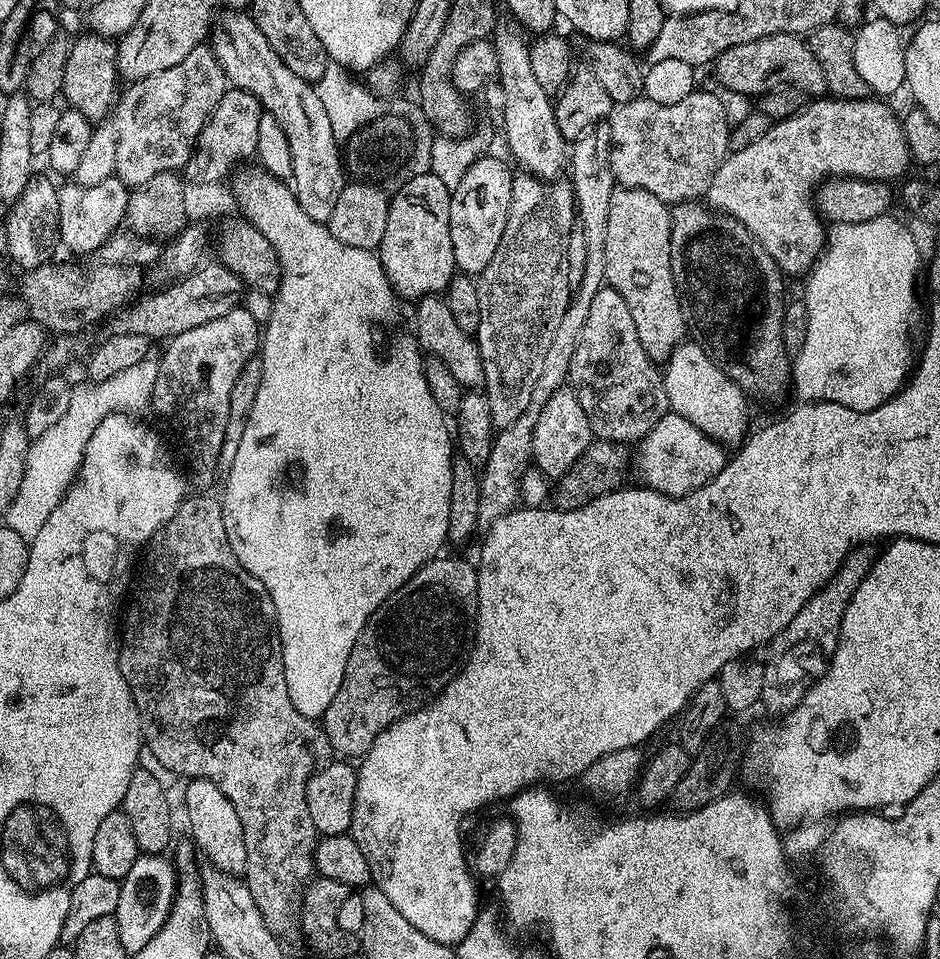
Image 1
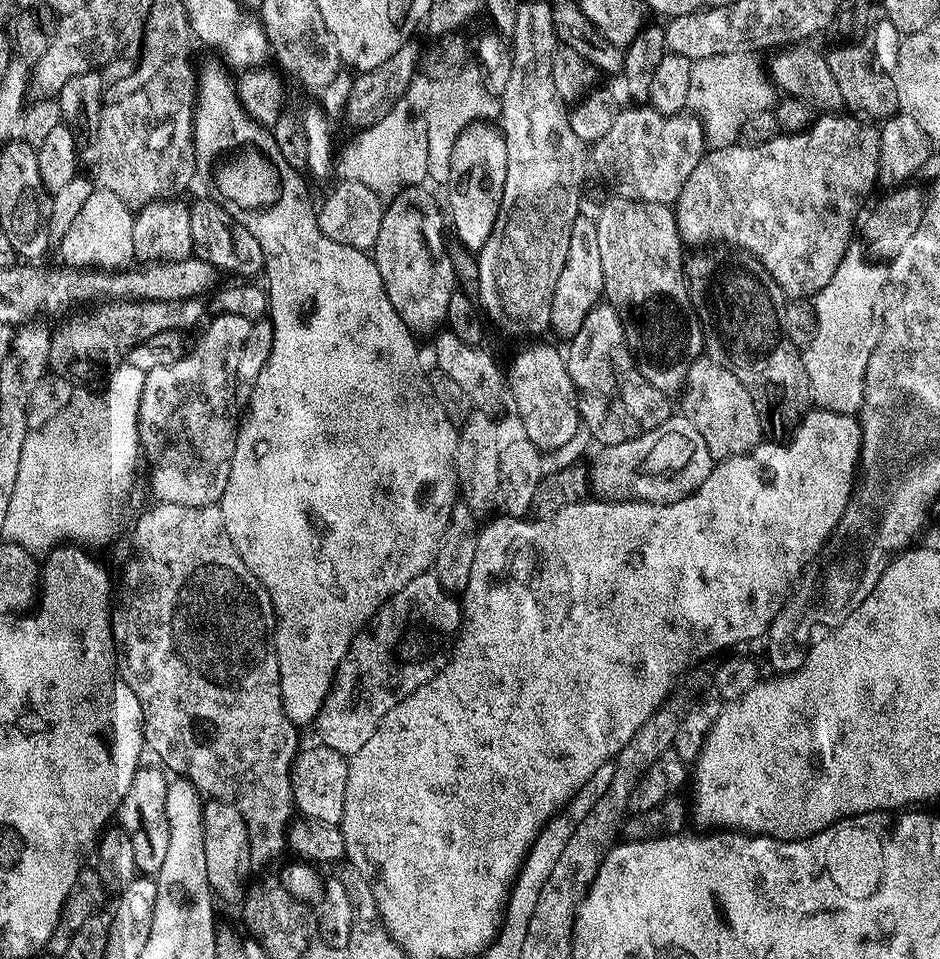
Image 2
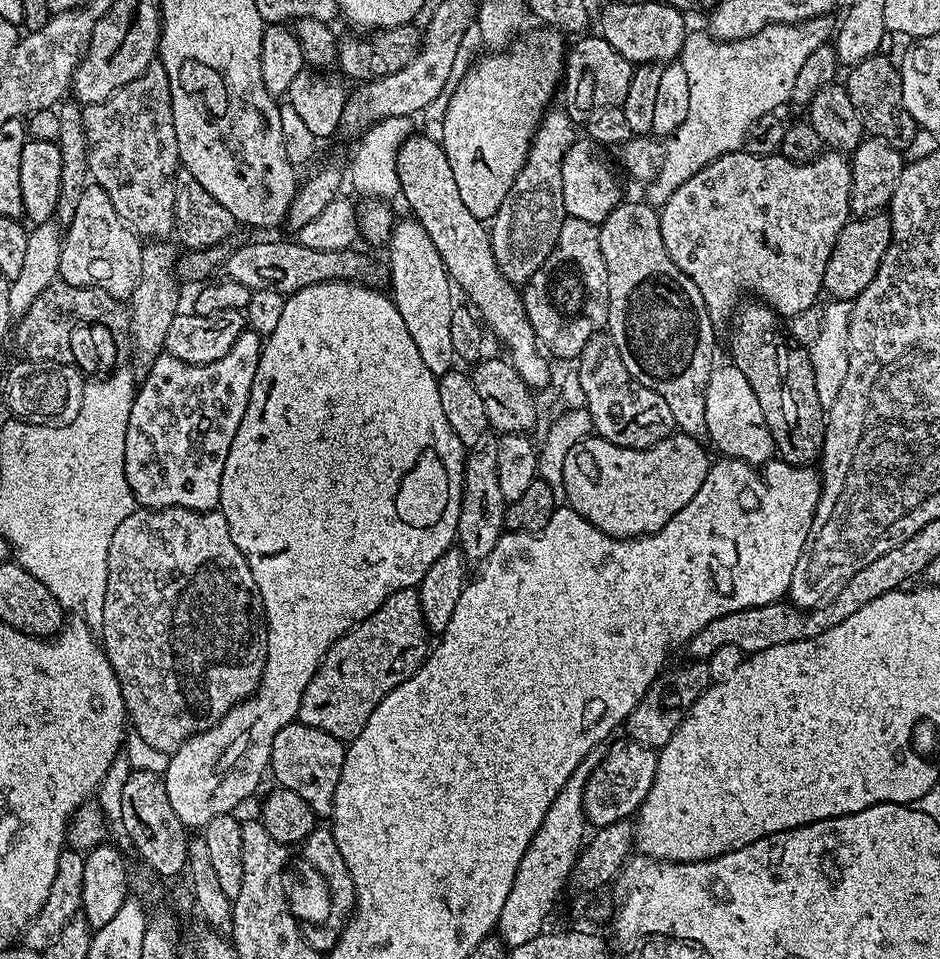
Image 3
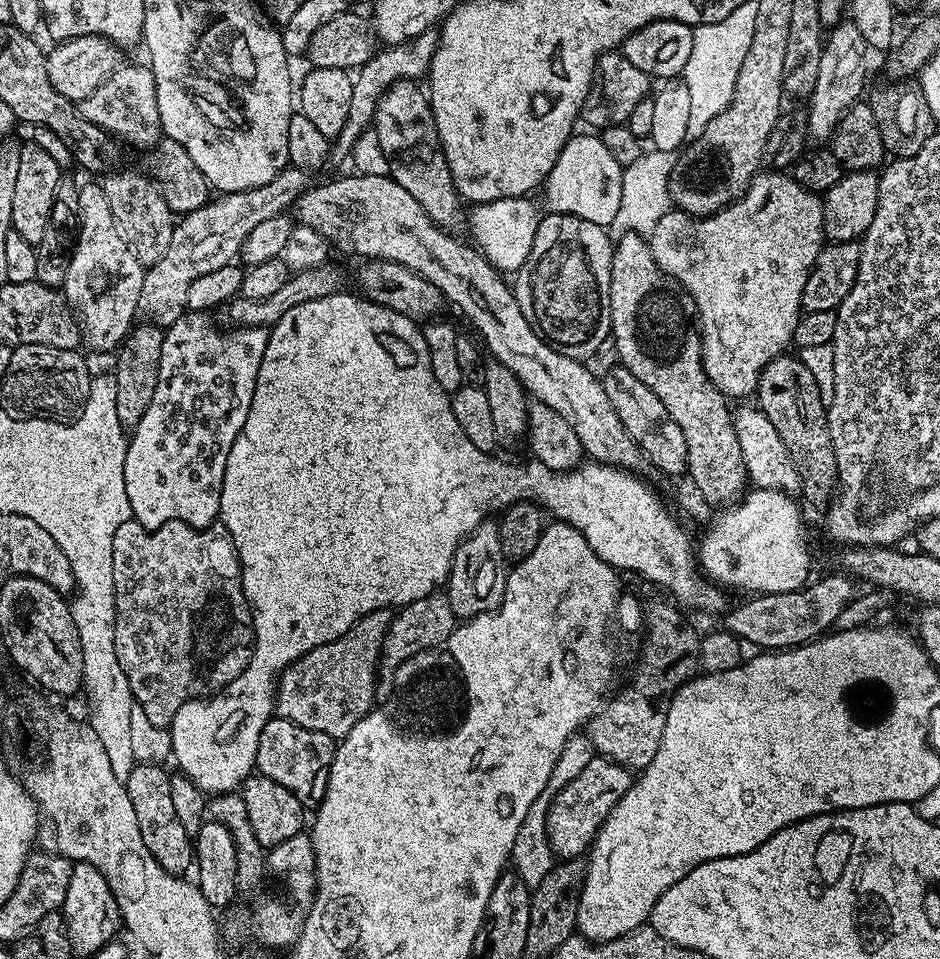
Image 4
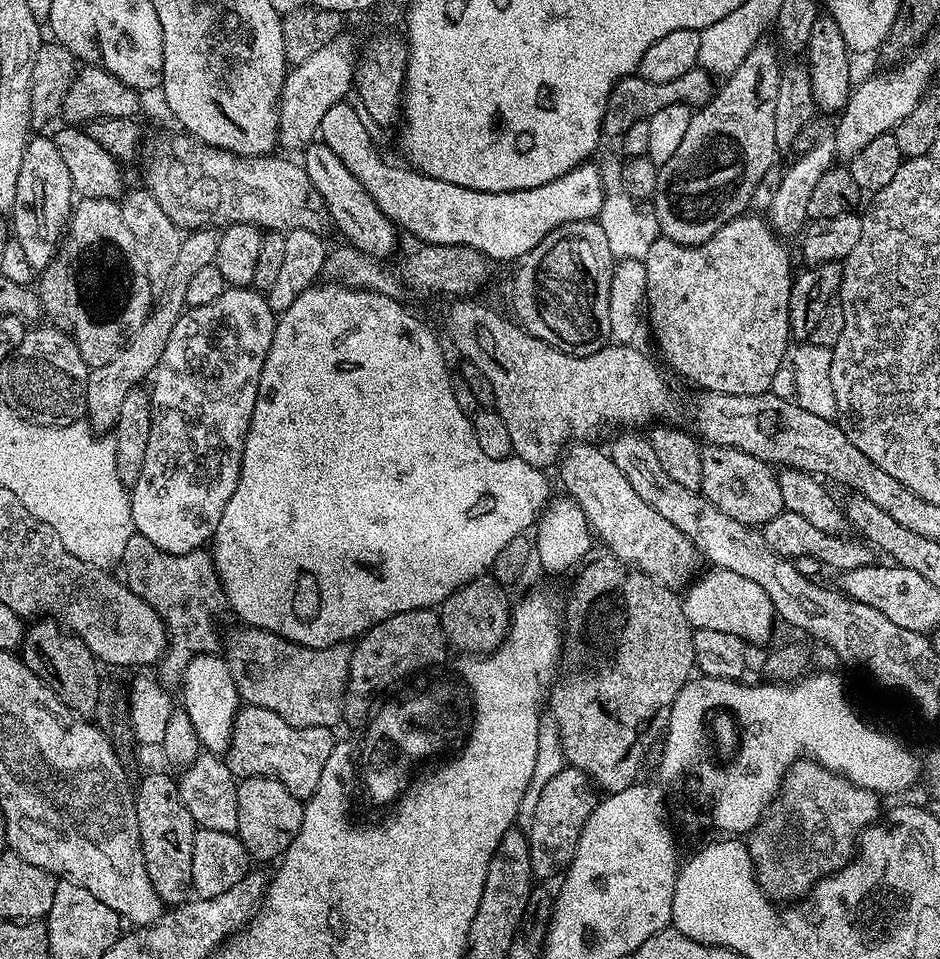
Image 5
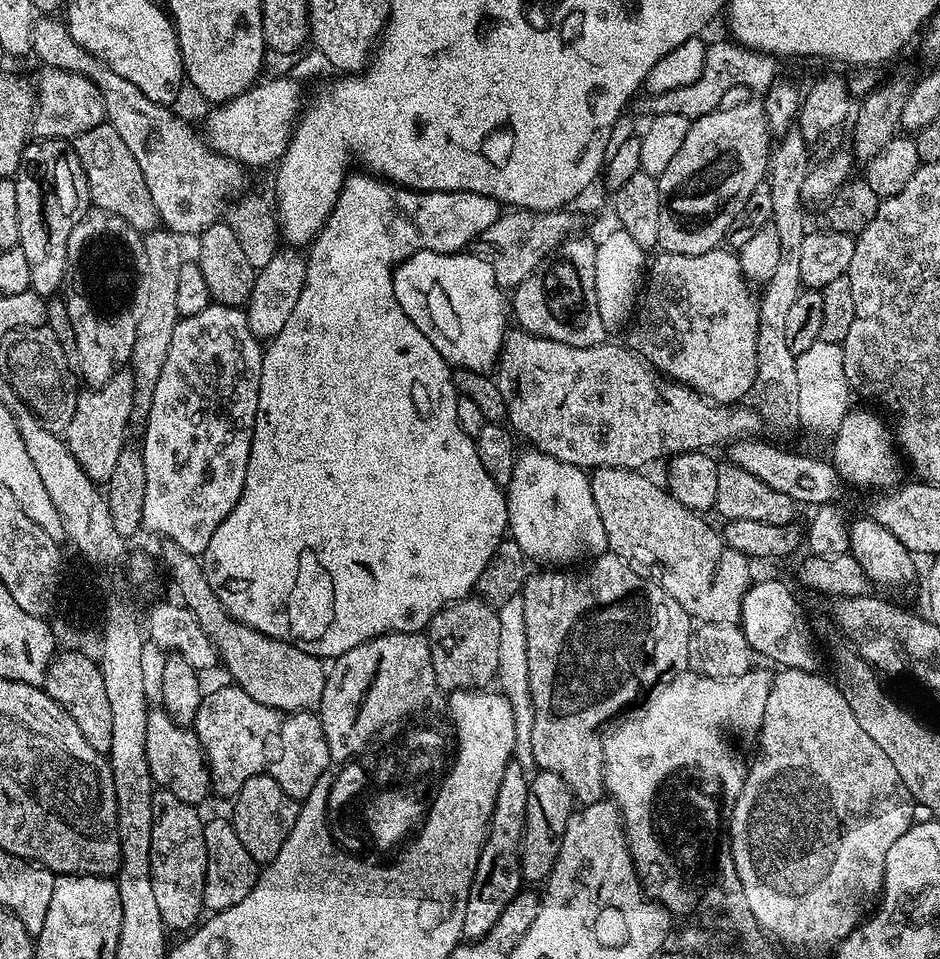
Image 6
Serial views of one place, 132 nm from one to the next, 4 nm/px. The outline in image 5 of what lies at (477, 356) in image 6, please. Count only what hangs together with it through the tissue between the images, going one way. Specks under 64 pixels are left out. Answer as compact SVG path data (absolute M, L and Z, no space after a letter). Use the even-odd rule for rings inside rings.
M313 142L303 149L302 167L318 190L323 211L336 223L336 228L345 236L347 243L377 260L387 261L396 248L398 229L386 214L370 198L368 191L350 174L345 163L323 142Z

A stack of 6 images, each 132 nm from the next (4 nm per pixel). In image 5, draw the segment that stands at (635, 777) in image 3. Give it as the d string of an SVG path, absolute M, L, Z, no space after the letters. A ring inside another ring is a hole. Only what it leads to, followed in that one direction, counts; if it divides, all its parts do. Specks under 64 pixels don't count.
M565 766L562 770L558 770L558 774L554 774L554 778L550 778L550 782L546 782L542 795L538 797L538 806L534 809L534 822L526 830L530 846L530 866L533 877L537 881L552 882L552 879L555 881L567 872L570 862L574 858L574 850L578 850L578 838L582 834L582 826L586 826L586 818L590 818L590 814L594 814L597 803L598 789L592 779L582 770Z

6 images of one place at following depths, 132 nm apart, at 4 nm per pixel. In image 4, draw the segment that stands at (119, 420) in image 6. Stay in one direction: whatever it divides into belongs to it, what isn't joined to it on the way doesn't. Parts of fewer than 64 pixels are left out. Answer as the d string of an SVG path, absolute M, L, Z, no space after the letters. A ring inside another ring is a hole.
M289 166L282 169L269 184L245 192L217 195L198 210L183 213L173 227L166 254L147 265L142 278L142 294L138 294L139 315L145 321L159 324L167 330L177 318L184 315L188 307L186 294L191 284L200 275L233 263L240 255L246 234L250 234L254 226L258 226L265 218L287 213L295 205L296 200L310 187L308 176L305 169Z

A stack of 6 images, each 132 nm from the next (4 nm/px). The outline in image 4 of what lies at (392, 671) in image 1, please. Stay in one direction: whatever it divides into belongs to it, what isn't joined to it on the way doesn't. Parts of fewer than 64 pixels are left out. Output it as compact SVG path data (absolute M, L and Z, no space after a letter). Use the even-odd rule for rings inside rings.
M387 608L374 610L334 642L326 642L294 661L276 682L275 715L306 730L318 730L334 741L343 740L374 706L380 651L392 617Z

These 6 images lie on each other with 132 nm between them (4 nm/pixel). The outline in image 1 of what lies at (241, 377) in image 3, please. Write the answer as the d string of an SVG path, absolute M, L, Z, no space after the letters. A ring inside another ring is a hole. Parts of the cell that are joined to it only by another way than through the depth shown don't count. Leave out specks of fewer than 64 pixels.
M241 306L230 310L230 314L222 314L222 318L214 318L214 322L194 326L194 330L171 337L167 344L164 356L159 357L158 382L154 384L151 407L156 408L158 415L173 420L180 427L180 436L192 459L192 472L198 483L208 484L216 476L216 467L222 464L220 455L230 418L230 396L234 394L234 386L242 369L261 351L262 326L254 322L254 318L250 318L247 310Z

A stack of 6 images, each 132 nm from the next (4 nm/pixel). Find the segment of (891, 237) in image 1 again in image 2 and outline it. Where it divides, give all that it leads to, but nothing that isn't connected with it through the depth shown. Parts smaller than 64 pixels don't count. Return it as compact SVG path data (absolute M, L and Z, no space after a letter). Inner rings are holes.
M855 254L844 256L838 270L834 270L834 278L830 278L830 282L826 282L826 286L822 286L822 290L816 293L814 307L818 326L814 334L814 342L810 342L810 346L802 352L815 407L841 412L847 416L856 416L859 413L860 402L864 397L864 375L874 343L874 321L878 316L877 304L881 299L886 279L885 269L879 268L881 266L879 263L869 262L863 255L860 256Z

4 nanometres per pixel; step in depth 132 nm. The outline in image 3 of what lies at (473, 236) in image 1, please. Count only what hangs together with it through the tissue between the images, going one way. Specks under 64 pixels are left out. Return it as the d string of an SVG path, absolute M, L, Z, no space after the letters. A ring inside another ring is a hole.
M555 35L528 36L525 40L516 38L503 50L492 50L481 55L450 92L442 143L446 158L450 158L450 170L454 170L454 183L462 193L462 202L466 210L474 214L474 218L491 221L506 194L510 194L510 186L514 186L514 178L518 178L526 162L540 119L549 111L551 104L548 103L561 87L566 63L566 40L563 35Z

